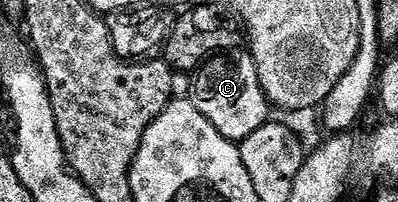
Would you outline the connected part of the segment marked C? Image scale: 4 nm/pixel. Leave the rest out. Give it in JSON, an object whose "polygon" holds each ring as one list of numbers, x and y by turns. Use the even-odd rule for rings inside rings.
{"polygon":[[214,55,202,63,192,74,193,94,191,100,199,111,228,141,240,143,247,139,259,127,263,127,269,120,271,102,261,89,257,78,257,65,252,59,232,61,229,55]]}

